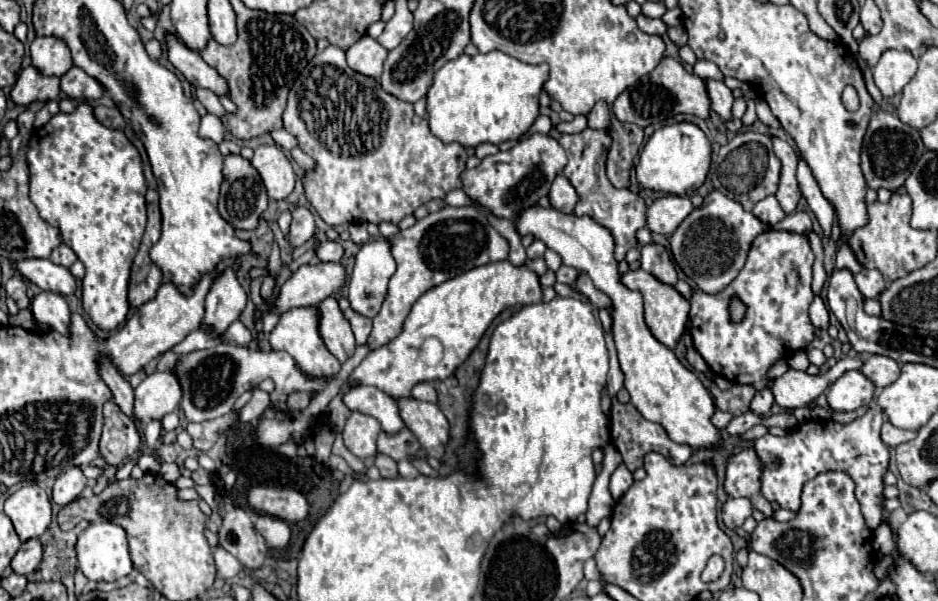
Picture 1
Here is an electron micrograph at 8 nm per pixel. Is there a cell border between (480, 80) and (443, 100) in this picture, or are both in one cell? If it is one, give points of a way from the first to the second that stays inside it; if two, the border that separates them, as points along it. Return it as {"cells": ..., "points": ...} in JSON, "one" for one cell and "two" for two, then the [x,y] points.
{"cells":"one","points":[[457,104]]}

